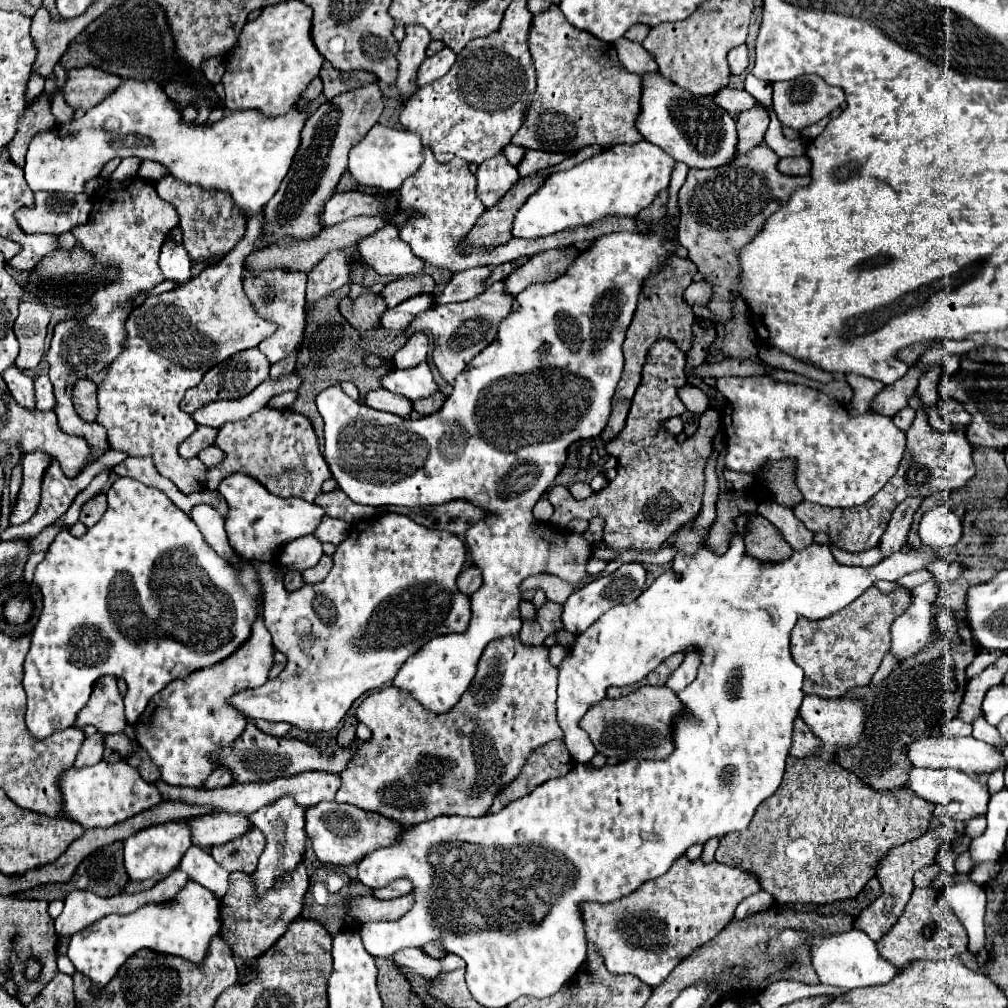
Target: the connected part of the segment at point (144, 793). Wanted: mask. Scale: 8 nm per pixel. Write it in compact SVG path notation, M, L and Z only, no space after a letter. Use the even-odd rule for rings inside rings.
M127 725L127 729L123 733L127 733L131 743L135 745L133 753L125 759L129 765L125 761L117 761L117 763L101 761L93 767L85 767L85 769L73 767L67 771L67 775L63 775L63 781L61 781L63 809L69 819L81 823L83 827L109 827L109 825L115 825L115 821L119 823L125 817L131 817L131 815L135 815L143 809L149 809L161 801L161 795L157 793L155 785L149 785L161 777L157 767L149 761L147 751L143 751L143 747L137 745L137 741L133 739L131 725Z

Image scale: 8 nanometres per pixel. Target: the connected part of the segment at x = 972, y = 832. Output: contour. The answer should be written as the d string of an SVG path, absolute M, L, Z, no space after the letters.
M986 815L976 816L967 822L965 827L965 833L972 838L979 837L984 833L986 826Z

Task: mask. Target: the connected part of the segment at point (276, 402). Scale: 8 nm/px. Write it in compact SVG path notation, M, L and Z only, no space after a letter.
M283 391L283 393L275 395L275 397L271 397L267 407L269 409L287 409L295 401L295 397L297 397L297 391Z

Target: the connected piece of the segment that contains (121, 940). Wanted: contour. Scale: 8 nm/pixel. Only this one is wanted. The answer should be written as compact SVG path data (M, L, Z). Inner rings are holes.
M191 883L167 903L143 905L129 915L107 915L99 923L79 931L69 939L67 957L77 971L93 979L93 991L105 987L125 959L139 949L155 949L169 955L181 955L199 963L207 951L207 943L219 931L219 899L199 883Z

